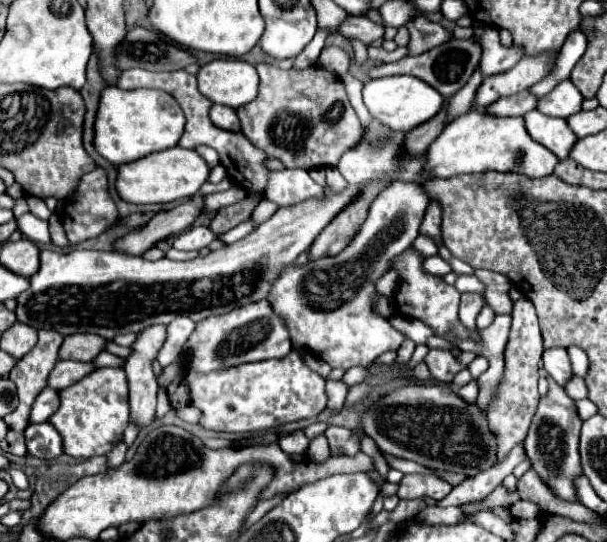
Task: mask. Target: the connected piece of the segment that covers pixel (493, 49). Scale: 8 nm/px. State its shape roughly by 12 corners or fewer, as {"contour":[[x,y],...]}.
{"contour":[[475,28],[483,44],[483,76],[513,68],[525,54],[503,46],[497,28]]}

